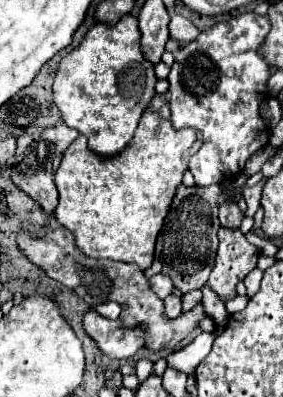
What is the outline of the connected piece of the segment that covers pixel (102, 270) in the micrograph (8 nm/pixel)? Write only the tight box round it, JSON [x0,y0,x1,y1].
[18,228,206,352]

